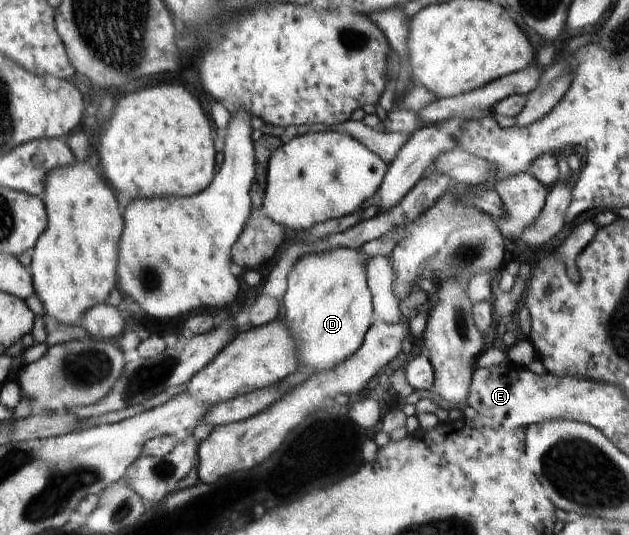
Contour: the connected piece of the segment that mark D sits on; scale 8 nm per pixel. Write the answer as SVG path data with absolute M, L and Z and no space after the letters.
M338 247L327 252L312 252L297 258L294 267L288 273L288 291L284 295L284 319L291 334L299 345L299 356L301 357L298 369L307 369L310 375L316 375L320 371L334 369L346 357L354 355L365 334L370 329L370 320L375 312L372 295L366 283L366 265L370 261L361 249Z

